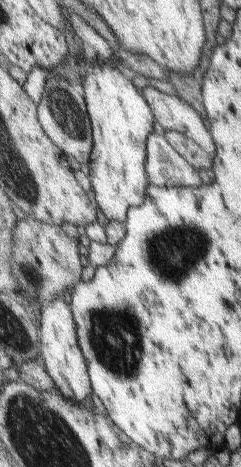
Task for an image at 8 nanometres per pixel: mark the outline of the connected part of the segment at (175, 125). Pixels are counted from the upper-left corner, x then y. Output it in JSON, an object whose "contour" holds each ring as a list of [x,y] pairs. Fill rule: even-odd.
{"contour":[[[145,87],[142,95],[154,109],[156,121],[166,131],[177,131],[191,137],[209,154],[209,159],[217,154],[213,132],[209,132],[203,117],[193,106],[185,102],[178,94],[171,95],[154,87]]]}

